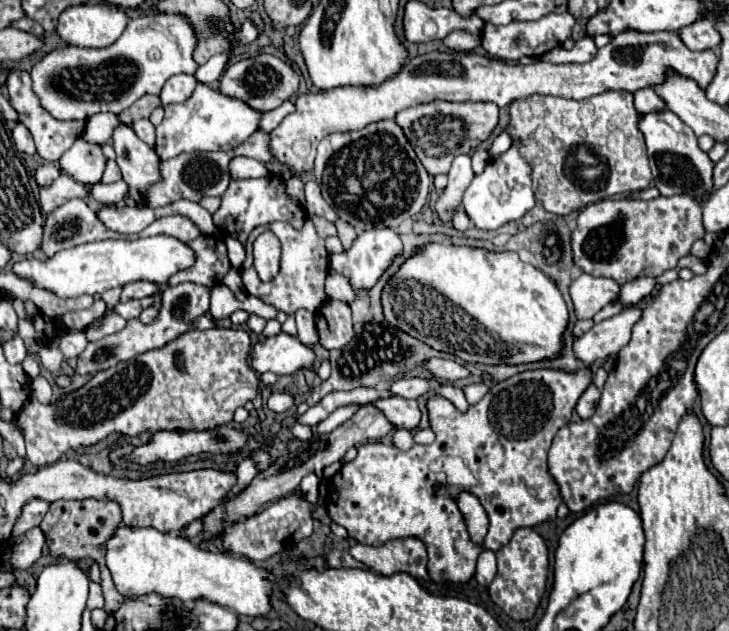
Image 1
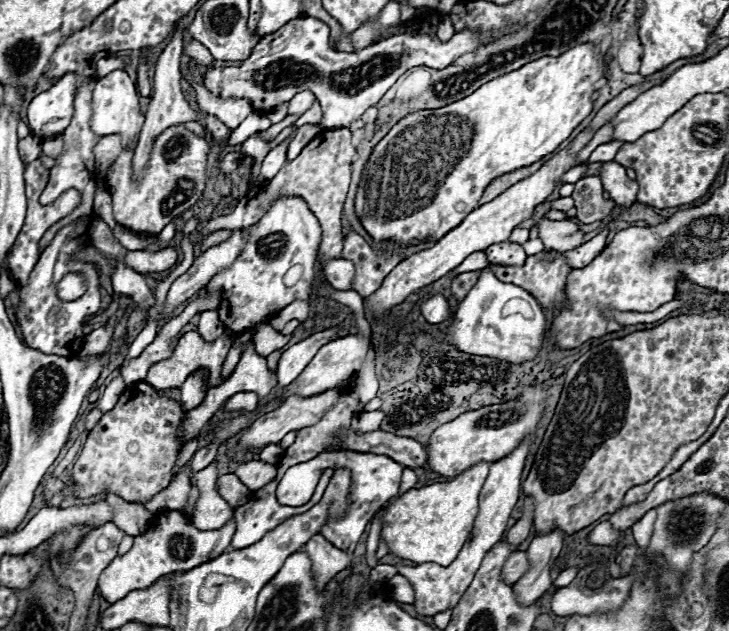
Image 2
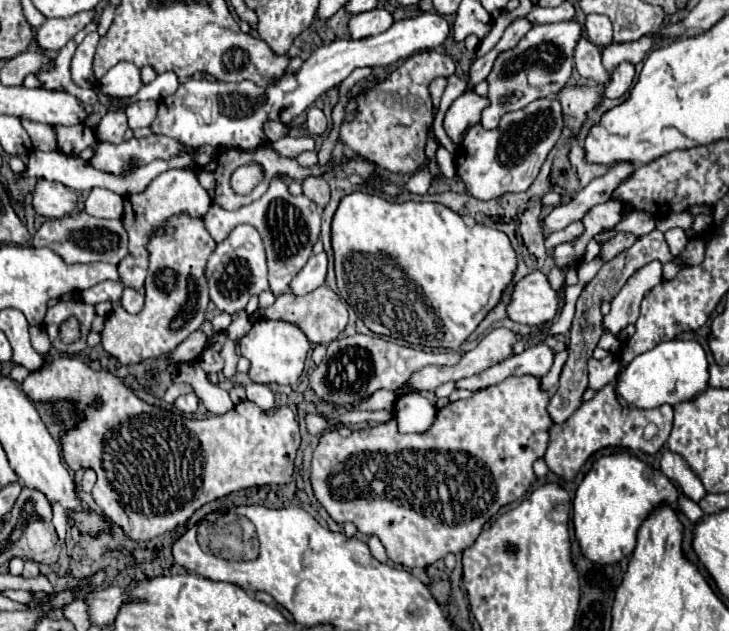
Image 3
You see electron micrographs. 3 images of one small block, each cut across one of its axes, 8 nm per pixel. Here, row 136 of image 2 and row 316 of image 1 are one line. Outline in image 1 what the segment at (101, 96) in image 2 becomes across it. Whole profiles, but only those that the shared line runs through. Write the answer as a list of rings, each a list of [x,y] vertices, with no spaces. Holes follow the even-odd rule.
[[[146,296],[146,298],[128,300],[128,302],[124,302],[124,304],[118,304],[118,306],[114,306],[114,310],[116,310],[122,318],[132,320],[132,318],[138,318],[140,310],[144,310],[144,308],[148,308],[148,306],[152,306],[152,304],[154,304],[154,298],[152,298],[152,296]]]

